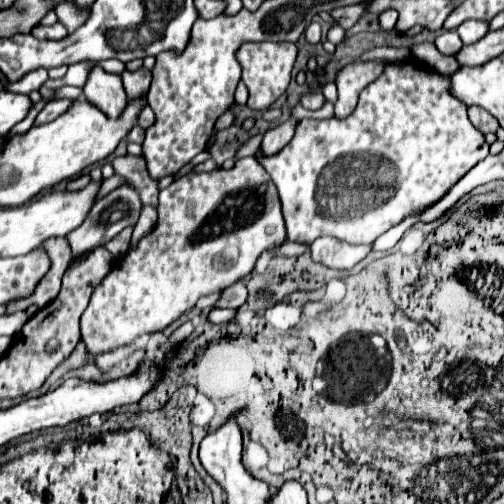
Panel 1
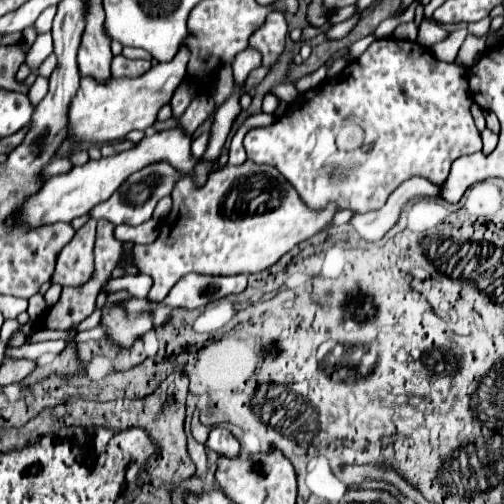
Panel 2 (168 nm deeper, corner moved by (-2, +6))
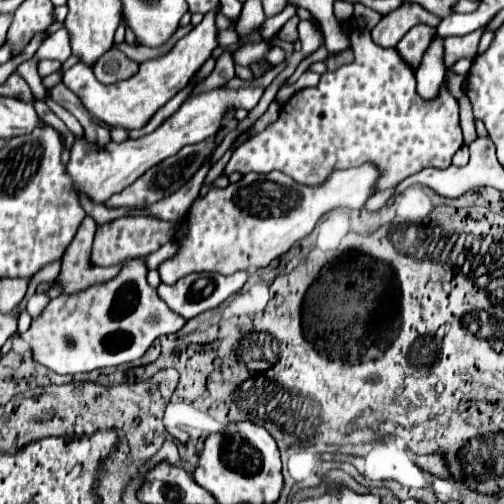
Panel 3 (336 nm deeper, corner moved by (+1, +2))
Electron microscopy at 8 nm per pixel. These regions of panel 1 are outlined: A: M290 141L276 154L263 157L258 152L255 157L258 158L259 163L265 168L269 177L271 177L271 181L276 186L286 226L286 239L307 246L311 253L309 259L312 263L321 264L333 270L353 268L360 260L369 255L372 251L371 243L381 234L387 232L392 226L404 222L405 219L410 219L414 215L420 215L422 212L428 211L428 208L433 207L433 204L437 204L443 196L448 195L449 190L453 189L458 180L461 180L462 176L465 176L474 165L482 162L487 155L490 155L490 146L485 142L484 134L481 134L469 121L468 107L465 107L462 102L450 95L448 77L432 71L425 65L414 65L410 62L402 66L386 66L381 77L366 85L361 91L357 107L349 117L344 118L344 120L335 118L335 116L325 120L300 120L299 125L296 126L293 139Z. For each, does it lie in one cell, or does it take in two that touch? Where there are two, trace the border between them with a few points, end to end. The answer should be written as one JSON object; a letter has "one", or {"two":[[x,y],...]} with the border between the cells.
{"A":{"two":[[370,244],[351,244],[332,235],[323,235],[308,247]]}}

